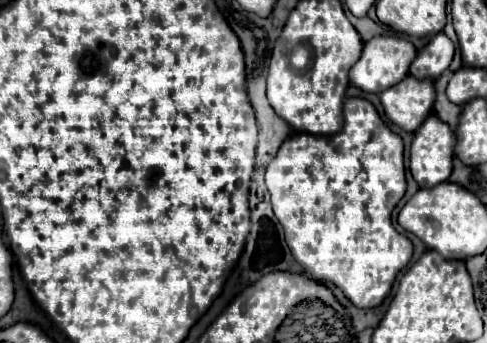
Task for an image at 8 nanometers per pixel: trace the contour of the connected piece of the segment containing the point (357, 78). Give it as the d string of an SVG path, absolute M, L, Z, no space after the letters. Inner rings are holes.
M375 36L369 42L365 42L363 46L363 54L361 58L353 64L353 68L349 70L349 80L361 88L363 92L373 92L373 94L381 94L383 90L387 90L389 86L395 86L397 82L401 82L407 72L409 66L415 58L417 50L411 42L403 40L403 38L395 38L395 36Z

